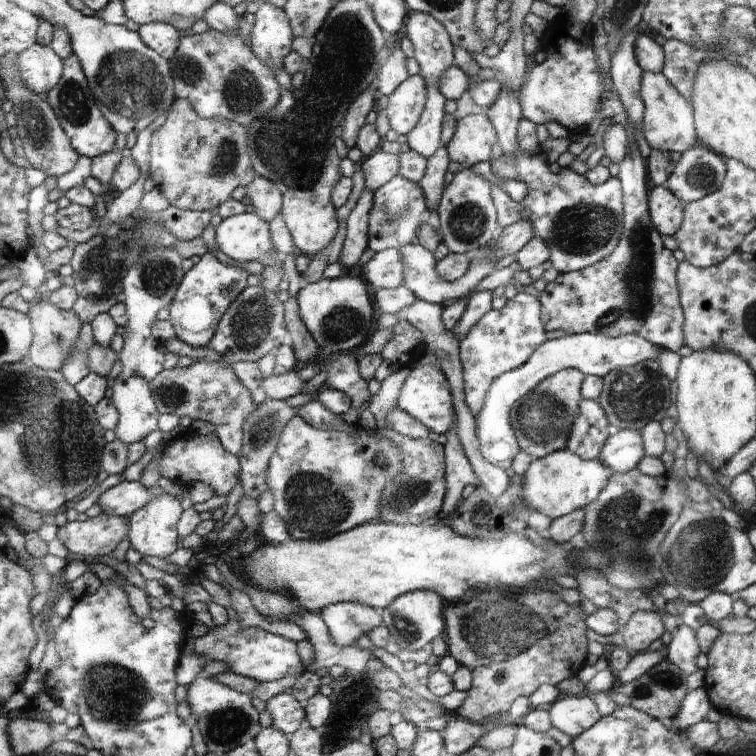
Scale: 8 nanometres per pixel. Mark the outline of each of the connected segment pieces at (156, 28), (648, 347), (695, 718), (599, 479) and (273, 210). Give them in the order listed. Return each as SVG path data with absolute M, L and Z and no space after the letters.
M162 21L148 22L139 26L139 35L144 44L163 56L171 60L176 54L182 33L174 26Z
M580 333L546 340L522 367L496 378L491 390L484 396L484 406L480 414L475 416L476 435L482 458L504 470L511 467L520 447L509 423L510 408L530 390L535 390L535 386L541 380L567 368L580 370L586 376L604 378L612 370L634 366L645 360L659 361L660 348L638 335L609 337L603 334Z
M703 687L689 690L682 701L680 712L670 722L674 728L686 731L697 722L704 720L710 708L713 708L711 698Z
M568 449L551 452L543 458L534 458L522 476L522 502L526 509L538 511L548 518L556 520L572 514L596 500L600 490L610 480L612 471L606 468L600 457L594 460L584 460L578 454Z
M257 175L245 189L251 204L254 205L255 213L268 223L281 212L283 194L279 191L278 185L268 178Z

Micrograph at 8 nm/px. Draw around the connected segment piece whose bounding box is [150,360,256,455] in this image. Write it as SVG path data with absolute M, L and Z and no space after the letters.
M208 360L194 361L187 367L176 367L162 372L150 381L150 388L159 414L176 414L191 420L204 420L214 426L214 433L223 447L237 455L243 440L243 422L256 405L250 391L230 368L230 363Z

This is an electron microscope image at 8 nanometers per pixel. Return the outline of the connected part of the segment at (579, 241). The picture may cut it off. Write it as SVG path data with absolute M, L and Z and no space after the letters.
M516 146L514 154L503 154L491 165L498 180L520 180L526 185L527 193L520 202L521 219L532 224L534 238L546 243L552 267L560 274L591 267L620 246L620 236L624 236L624 210L622 181L617 176L595 185L570 167L554 174L540 154L528 154L520 146Z

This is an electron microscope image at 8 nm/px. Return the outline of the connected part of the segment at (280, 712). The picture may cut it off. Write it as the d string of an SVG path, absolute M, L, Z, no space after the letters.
M288 692L273 696L267 702L266 709L272 715L272 726L287 736L305 725L304 706Z

